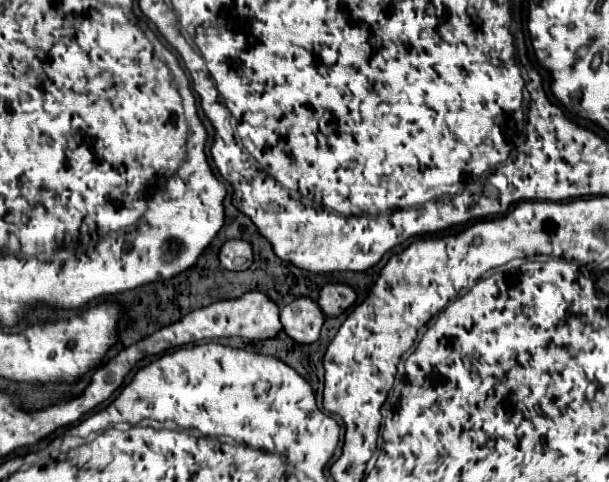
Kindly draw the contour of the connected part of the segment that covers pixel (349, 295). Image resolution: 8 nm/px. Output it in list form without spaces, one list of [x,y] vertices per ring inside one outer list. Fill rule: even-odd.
[[[329,283],[321,289],[319,295],[319,307],[327,317],[337,317],[341,315],[347,307],[351,307],[355,301],[355,293],[349,285],[343,283]]]

